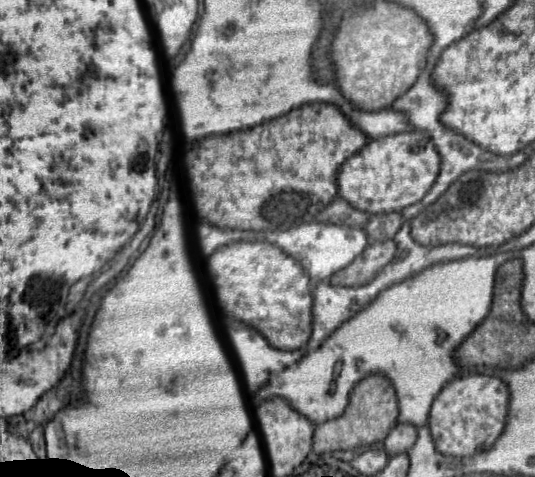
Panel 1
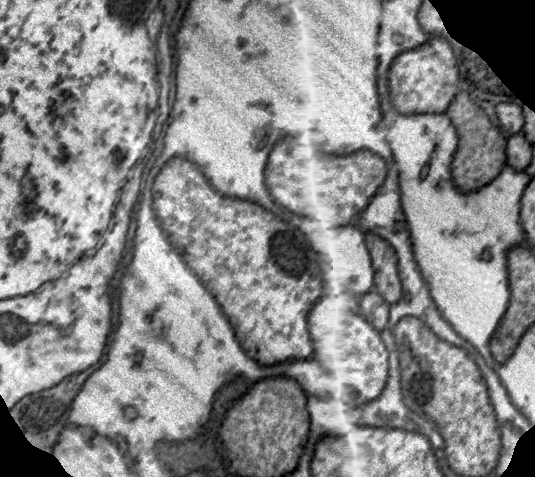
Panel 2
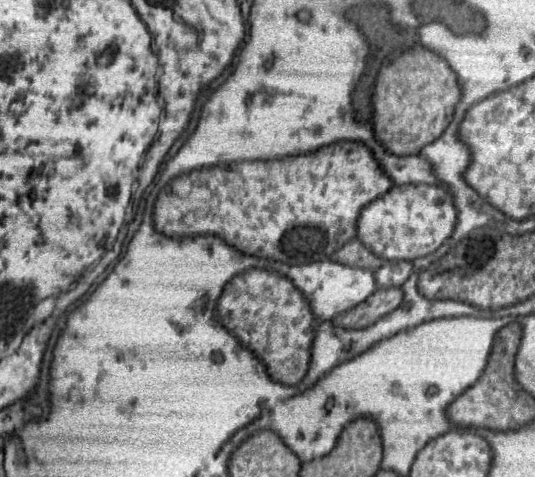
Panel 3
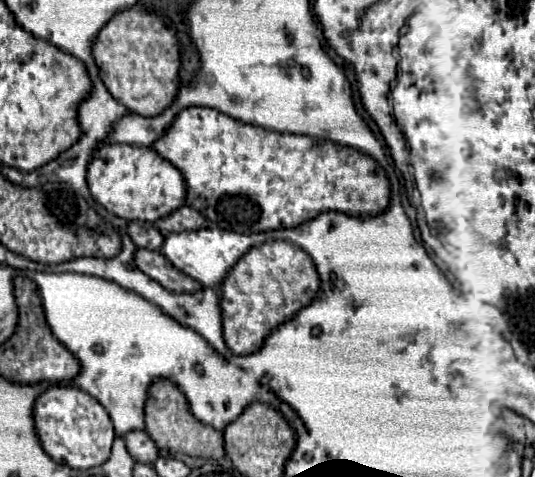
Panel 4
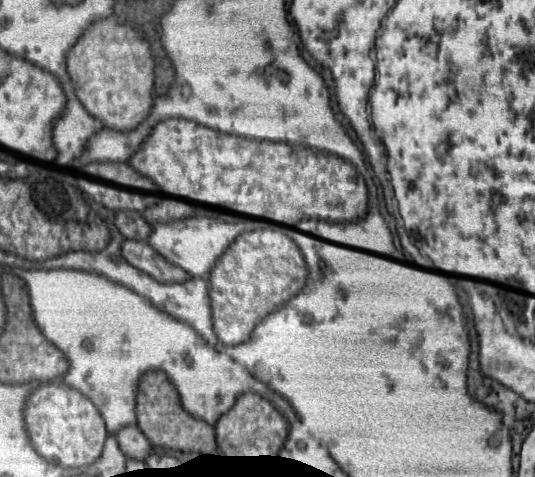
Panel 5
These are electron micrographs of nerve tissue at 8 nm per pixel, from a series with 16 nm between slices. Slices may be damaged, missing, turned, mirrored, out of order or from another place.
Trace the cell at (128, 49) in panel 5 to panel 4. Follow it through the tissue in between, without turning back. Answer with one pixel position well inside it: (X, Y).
(137, 54)

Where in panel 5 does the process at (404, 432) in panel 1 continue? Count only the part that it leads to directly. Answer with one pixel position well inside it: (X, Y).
(134, 446)

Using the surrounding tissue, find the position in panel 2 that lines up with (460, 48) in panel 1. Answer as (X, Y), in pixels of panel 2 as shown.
(321, 474)

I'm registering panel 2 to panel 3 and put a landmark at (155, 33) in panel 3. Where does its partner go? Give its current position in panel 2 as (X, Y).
(36, 296)

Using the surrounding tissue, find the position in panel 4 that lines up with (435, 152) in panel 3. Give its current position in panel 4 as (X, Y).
(114, 111)

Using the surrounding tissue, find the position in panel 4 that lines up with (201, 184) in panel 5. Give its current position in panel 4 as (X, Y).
(222, 171)

